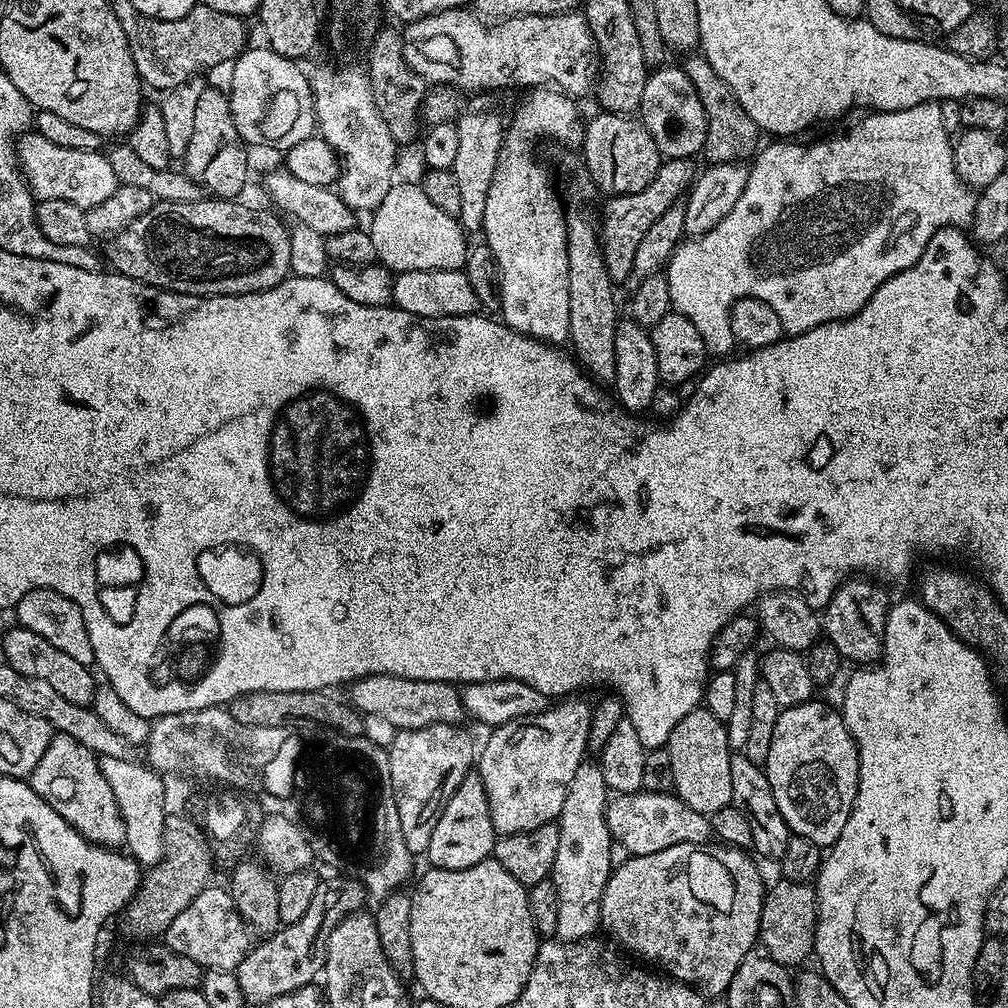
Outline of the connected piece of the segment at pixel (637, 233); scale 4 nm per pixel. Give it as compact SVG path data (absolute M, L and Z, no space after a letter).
M665 159L654 182L650 182L646 190L638 190L634 194L608 196L605 199L604 213L598 216L598 231L606 270L613 282L624 279L627 281L631 277L634 254L638 251L642 238L646 238L646 230L650 230L650 226L654 226L654 222L658 222L658 218L662 218L662 214L666 214L666 210L670 210L670 206L677 203L691 189L698 175L698 168L692 163L691 159Z

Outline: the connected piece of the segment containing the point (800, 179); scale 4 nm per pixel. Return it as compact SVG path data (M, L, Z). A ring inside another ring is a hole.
M933 102L910 106L906 110L897 112L873 111L865 115L868 116L865 120L858 121L849 132L844 132L833 140L820 140L809 148L804 144L792 144L796 142L765 143L751 161L746 190L742 190L742 198L734 202L734 210L730 210L730 214L726 214L726 218L722 218L722 222L718 222L718 226L711 228L705 236L685 239L668 261L666 275L673 309L690 318L694 326L698 326L698 334L702 334L704 343L708 346L712 346L712 343L726 332L725 317L716 316L716 312L721 314L731 312L732 304L739 300L760 300L766 306L770 306L770 310L774 310L774 314L778 314L778 318L783 322L784 331L789 337L802 334L819 324L845 320L858 310L862 310L862 306L870 302L874 290L878 290L882 282L914 266L918 258L922 258L934 233L943 228L967 229L971 225L972 215L976 213L977 193L969 188L956 172L952 157L954 144L951 139L948 141L948 128L944 125L944 116L940 113L940 108L939 103Z

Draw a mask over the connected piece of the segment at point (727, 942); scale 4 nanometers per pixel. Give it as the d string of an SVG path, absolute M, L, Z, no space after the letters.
M690 844L670 846L666 850L658 850L654 854L646 854L645 856L629 855L624 864L613 867L612 874L606 882L606 890L602 894L602 906L600 907L600 928L603 931L608 931L617 940L615 943L621 949L629 948L634 955L641 956L642 959L649 960L652 964L657 964L657 966L652 966L663 970L671 979L681 980L684 984L690 984L693 988L707 994L709 997L719 997L721 994L727 993L738 966L742 966L742 962L753 951L754 945L758 940L766 883L764 884L759 870L756 869L755 862L748 855L749 853L742 848L720 846L717 852L711 852L708 846L693 846Z

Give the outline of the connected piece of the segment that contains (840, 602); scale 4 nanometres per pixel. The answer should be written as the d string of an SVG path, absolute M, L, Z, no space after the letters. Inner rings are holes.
M849 578L837 586L836 593L822 609L823 635L845 661L857 660L857 665L868 666L884 655L884 623L890 599L879 586L872 578Z

